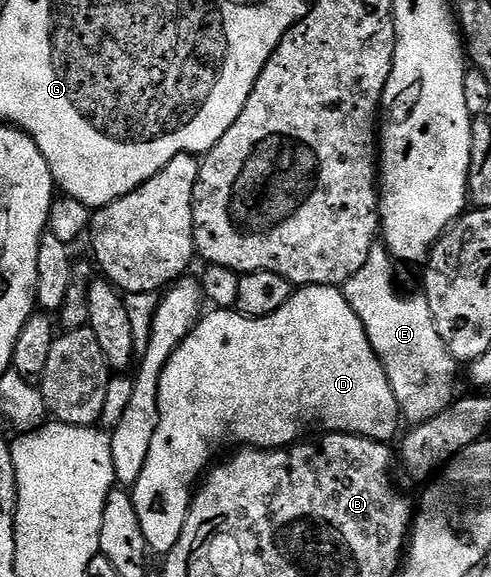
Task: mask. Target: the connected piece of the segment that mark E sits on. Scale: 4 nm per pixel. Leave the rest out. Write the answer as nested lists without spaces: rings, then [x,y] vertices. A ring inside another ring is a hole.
[[[375,245],[368,253],[368,261],[364,261],[356,277],[345,283],[344,290],[348,305],[360,317],[368,341],[385,367],[403,420],[418,426],[438,416],[453,402],[458,362],[448,353],[440,333],[436,333],[436,321],[425,294],[405,295],[394,284],[394,267],[395,260],[385,246]]]

